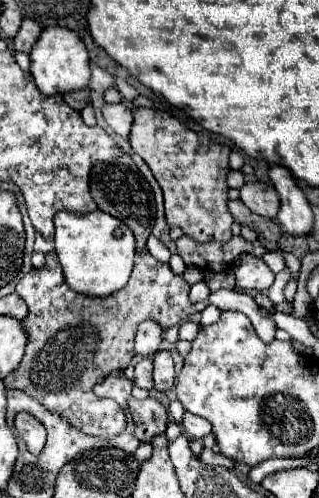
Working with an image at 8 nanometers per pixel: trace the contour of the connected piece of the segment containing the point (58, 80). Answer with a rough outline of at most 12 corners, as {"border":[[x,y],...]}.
{"border":[[44,28],[30,74],[46,96],[86,88],[88,50],[80,36]]}

